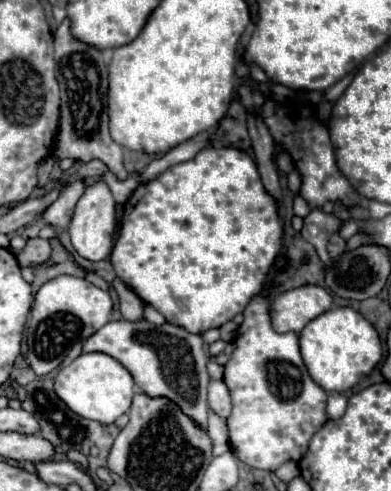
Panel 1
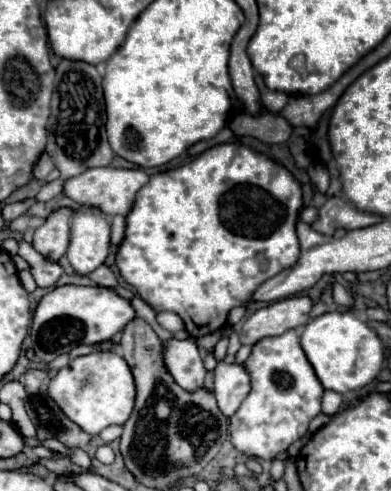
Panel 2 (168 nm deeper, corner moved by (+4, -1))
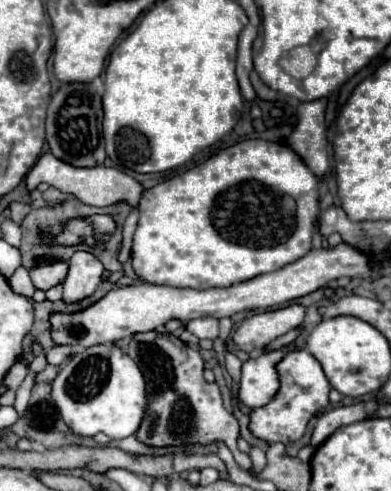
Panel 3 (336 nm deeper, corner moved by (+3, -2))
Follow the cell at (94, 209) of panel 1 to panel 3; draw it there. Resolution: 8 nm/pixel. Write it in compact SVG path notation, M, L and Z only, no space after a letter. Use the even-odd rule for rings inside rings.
M76 251L70 259L68 275L64 279L64 301L80 301L90 297L102 281L102 263L90 251Z

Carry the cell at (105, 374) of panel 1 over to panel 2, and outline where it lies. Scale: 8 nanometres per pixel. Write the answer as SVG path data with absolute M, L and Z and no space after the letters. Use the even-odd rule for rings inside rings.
M97 350L63 366L49 384L49 396L87 434L95 436L113 424L125 424L135 406L135 382L129 364L115 350Z

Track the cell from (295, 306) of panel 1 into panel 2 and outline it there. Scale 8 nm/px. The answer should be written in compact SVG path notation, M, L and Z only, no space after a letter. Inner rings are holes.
M293 296L293 298L285 298L257 310L243 324L243 330L239 334L241 344L253 346L261 338L279 336L287 330L305 326L309 322L311 306L313 302L309 296Z

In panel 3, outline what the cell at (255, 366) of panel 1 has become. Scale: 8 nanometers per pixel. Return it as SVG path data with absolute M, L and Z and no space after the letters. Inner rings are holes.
M306 349L288 351L278 361L276 371L278 371L280 387L278 387L276 395L266 405L252 409L248 413L248 417L250 417L248 429L256 439L266 441L268 445L272 445L272 443L288 445L292 441L298 441L304 435L310 417L314 417L316 413L322 413L328 407L330 383L324 375L320 363Z

